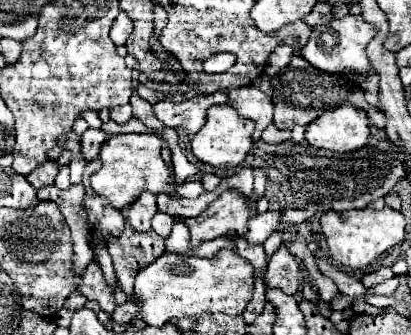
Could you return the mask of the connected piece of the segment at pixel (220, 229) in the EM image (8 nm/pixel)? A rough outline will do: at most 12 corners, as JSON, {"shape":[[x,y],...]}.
{"shape":[[223,191],[185,221],[191,245],[247,233],[251,199]]}

